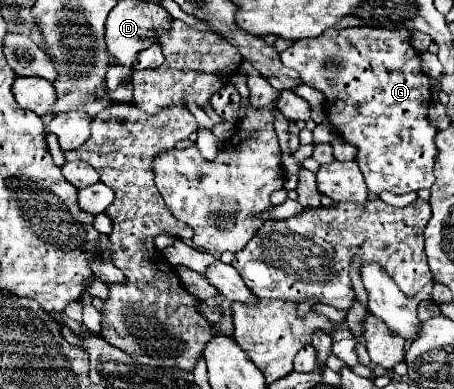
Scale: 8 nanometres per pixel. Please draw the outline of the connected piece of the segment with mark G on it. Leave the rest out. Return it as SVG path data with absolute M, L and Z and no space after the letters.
M331 28L323 32L323 36L293 42L291 48L281 52L281 62L287 68L293 68L303 84L309 84L325 94L327 118L333 122L339 136L357 148L355 162L359 164L367 188L373 194L407 194L433 186L433 164L437 156L433 138L437 130L427 120L431 86L427 74L421 70L419 54L411 46L411 32L385 28Z

